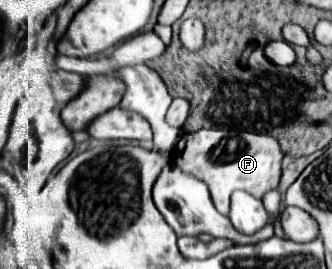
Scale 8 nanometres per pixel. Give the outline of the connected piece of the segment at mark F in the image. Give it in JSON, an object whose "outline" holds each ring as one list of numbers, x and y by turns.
{"outline":[[199,129,195,133,183,133,175,149,175,163,185,173,207,183,217,211,227,215,229,197,233,191,243,189,261,199,269,189,275,189,279,185,283,151,279,141,269,135,233,129]]}

